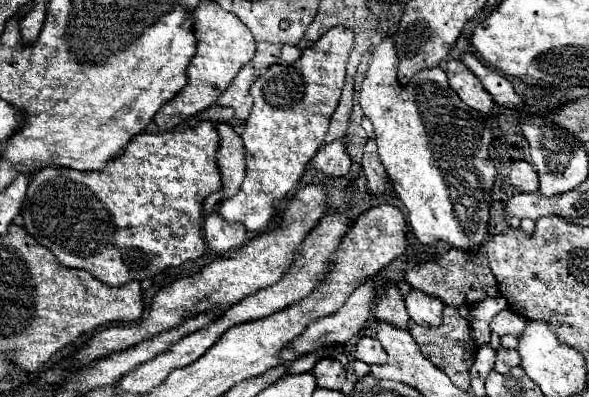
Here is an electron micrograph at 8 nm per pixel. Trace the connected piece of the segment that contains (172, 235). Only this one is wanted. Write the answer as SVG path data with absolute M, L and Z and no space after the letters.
M207 120L199 124L199 130L159 134L143 132L129 142L123 156L111 160L105 170L99 172L79 172L67 166L45 168L29 182L21 212L25 228L37 242L41 242L41 246L53 250L61 266L89 270L107 286L153 278L185 260L197 260L205 252L205 240L201 238L203 200L223 188L215 160L219 142L215 124Z

